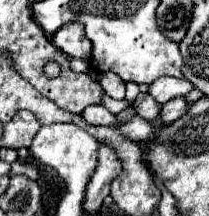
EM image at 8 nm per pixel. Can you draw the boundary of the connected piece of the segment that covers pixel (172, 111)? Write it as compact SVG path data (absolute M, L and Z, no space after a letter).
M174 97L172 101L164 103L164 105L162 105L162 113L160 113L162 123L164 123L164 125L168 125L168 123L178 121L180 117L184 117L184 115L186 115L188 107L190 107L190 103L188 103L184 97Z

